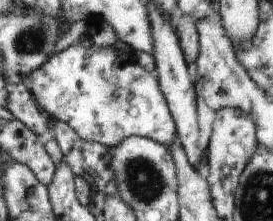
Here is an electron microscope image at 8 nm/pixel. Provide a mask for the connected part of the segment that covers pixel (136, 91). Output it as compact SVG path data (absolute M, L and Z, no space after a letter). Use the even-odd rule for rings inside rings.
M78 41L62 52L53 54L40 68L23 77L22 82L51 120L67 122L85 141L99 142L110 148L129 135L137 135L170 146L176 136L173 117L168 111L158 79L134 60L134 53L132 49L120 52L117 48L86 48ZM124 53L131 53L132 58L126 58Z

